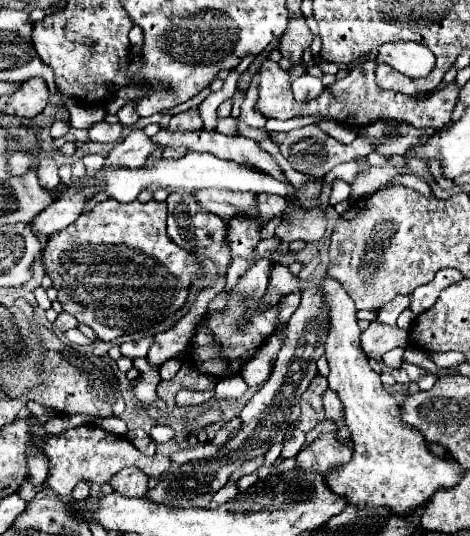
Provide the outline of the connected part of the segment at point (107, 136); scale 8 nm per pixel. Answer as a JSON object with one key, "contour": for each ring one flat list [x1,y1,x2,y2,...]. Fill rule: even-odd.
{"contour":[[98,122,92,128,88,128,88,138,92,142,118,142,122,132,122,124,108,124,108,122]]}

